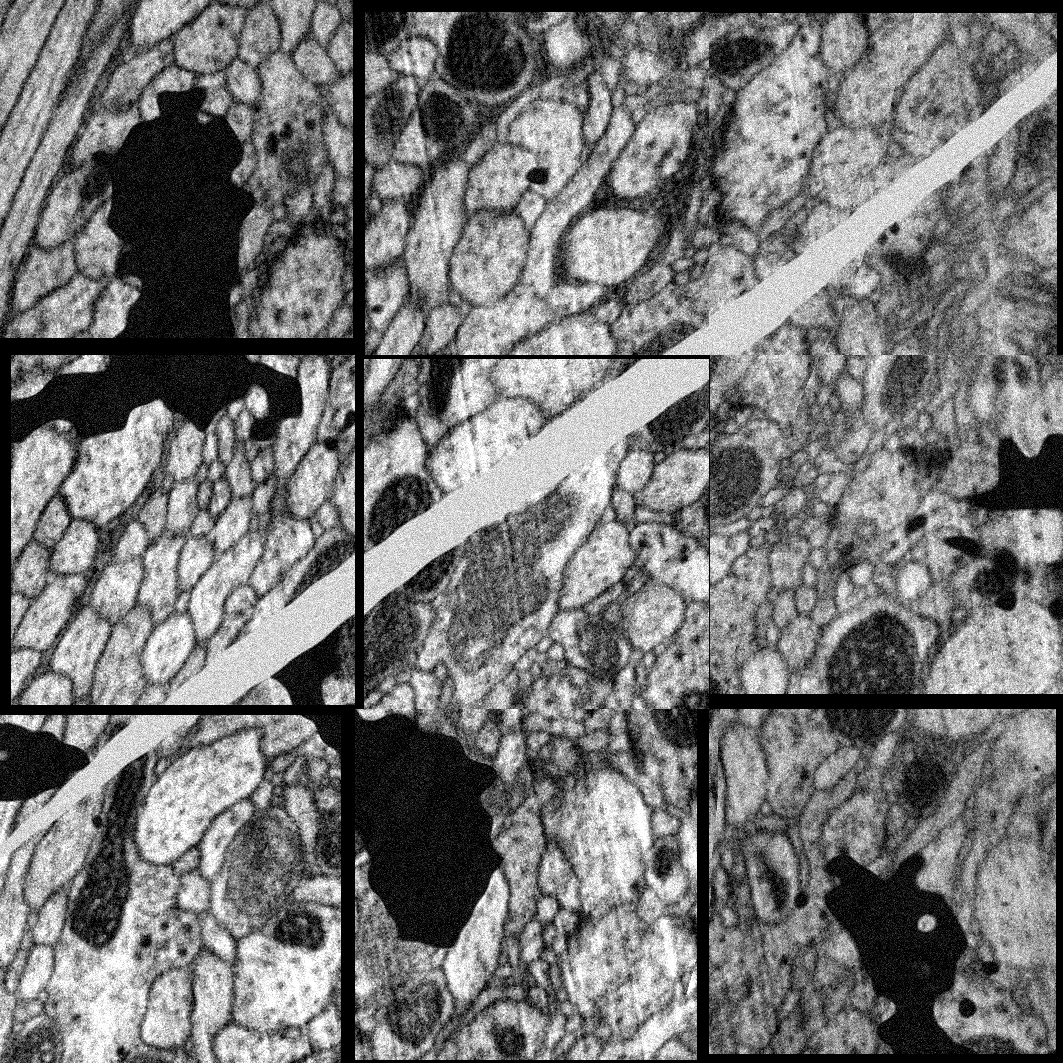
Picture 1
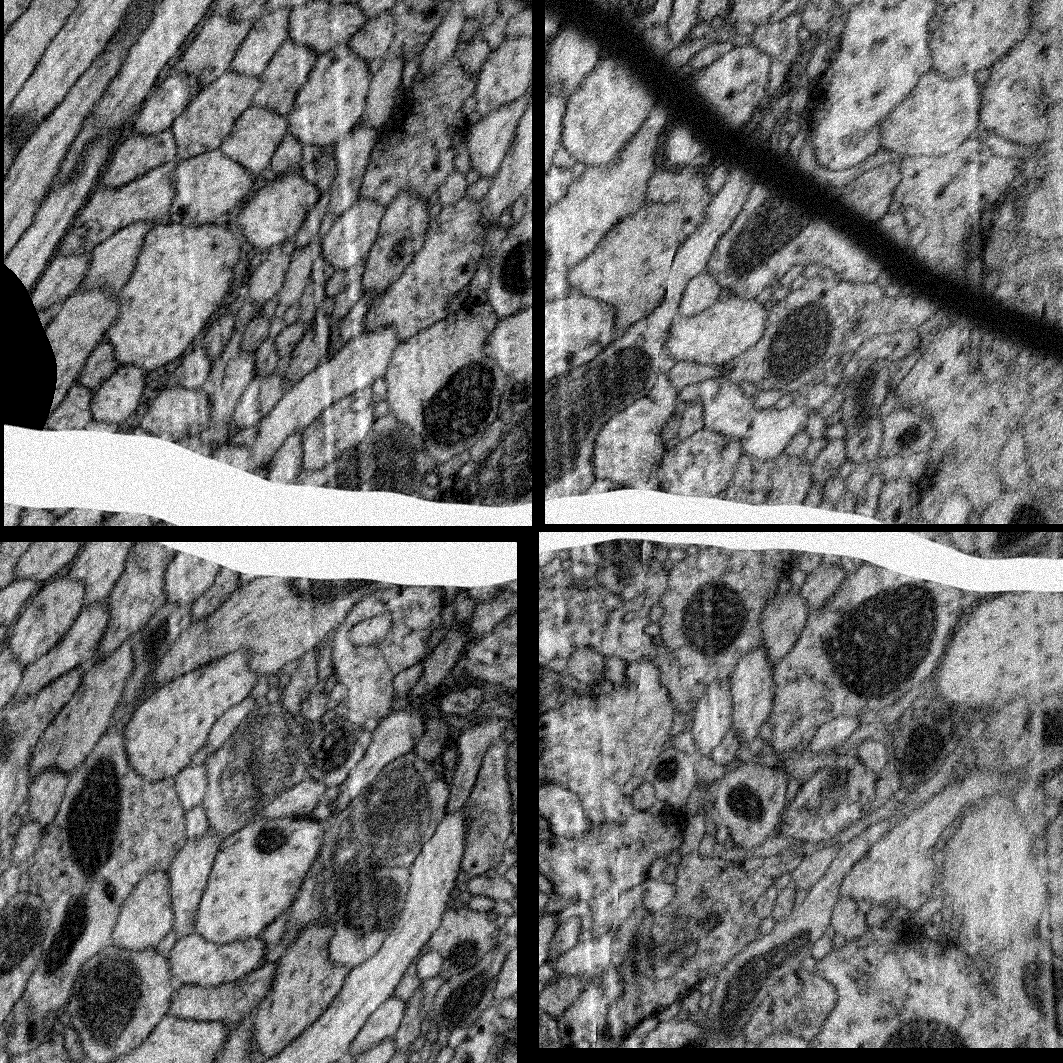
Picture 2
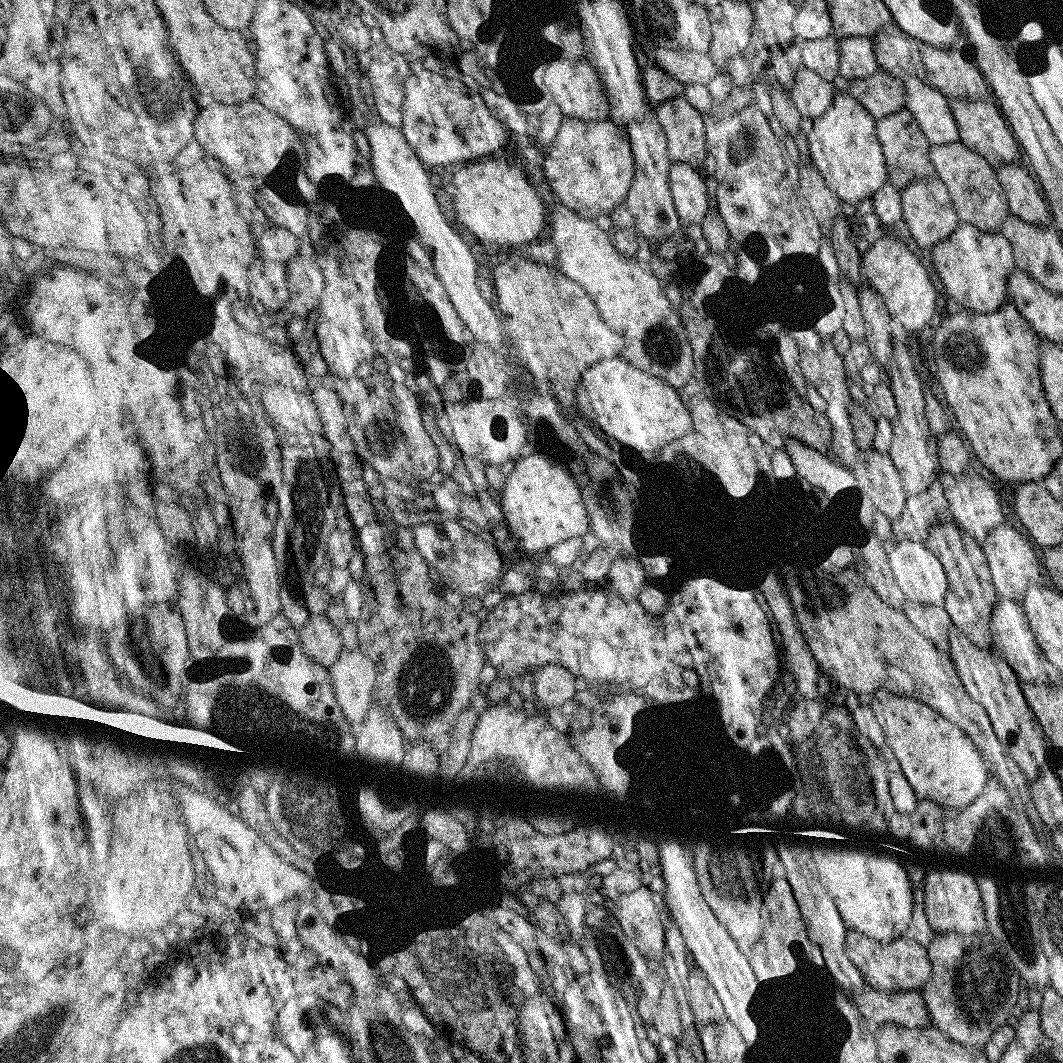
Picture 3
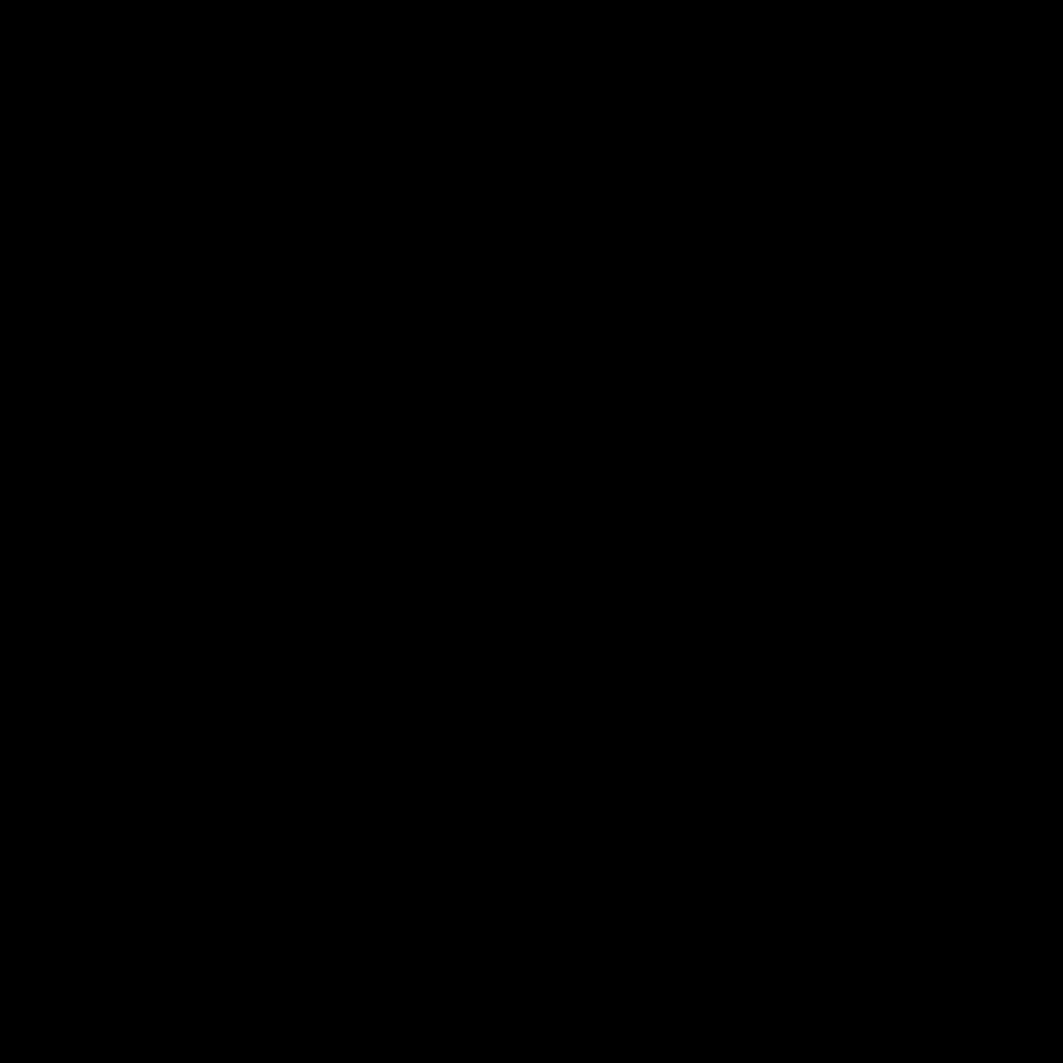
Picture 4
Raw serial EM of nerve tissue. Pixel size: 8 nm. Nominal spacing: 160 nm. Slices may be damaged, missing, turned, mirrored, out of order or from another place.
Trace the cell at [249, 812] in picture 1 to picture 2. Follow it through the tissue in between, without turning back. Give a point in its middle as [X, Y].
[222, 729]

